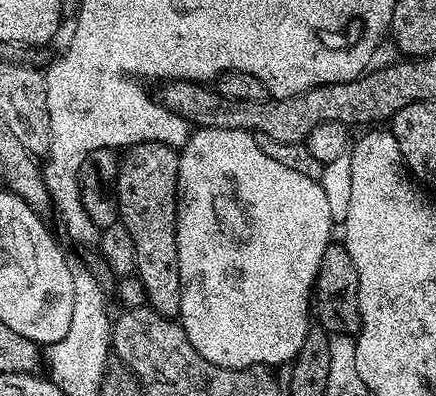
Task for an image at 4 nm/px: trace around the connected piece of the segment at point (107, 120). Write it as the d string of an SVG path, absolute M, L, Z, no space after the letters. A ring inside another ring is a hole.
M66 50L49 68L44 68L47 85L47 117L51 121L51 145L44 164L45 188L65 222L65 231L73 239L89 239L99 228L89 219L80 193L79 176L85 161L100 148L125 149L135 143L162 143L177 147L179 120L160 102L149 100L142 84L136 79L130 83L119 79L115 73L101 73L93 77L93 67L77 65L77 57Z

